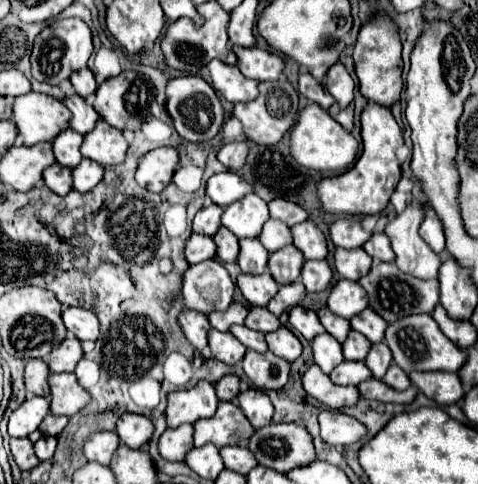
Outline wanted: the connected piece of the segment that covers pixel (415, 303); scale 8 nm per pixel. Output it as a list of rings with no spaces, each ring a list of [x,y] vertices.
[[[375,263],[359,283],[369,295],[369,307],[387,323],[393,323],[405,315],[433,313],[435,305],[439,303],[439,281],[423,281],[413,275],[405,275],[395,263]]]

